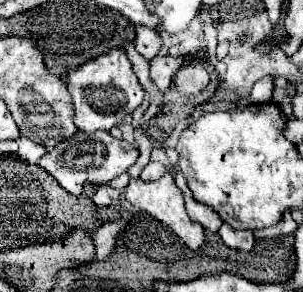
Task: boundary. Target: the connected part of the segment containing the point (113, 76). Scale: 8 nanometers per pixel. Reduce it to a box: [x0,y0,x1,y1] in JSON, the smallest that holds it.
[67,47,145,131]

